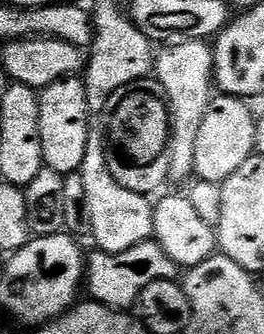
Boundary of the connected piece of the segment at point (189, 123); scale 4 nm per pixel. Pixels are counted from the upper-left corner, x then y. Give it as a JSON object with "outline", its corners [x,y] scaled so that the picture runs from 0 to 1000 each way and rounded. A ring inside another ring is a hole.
{"outline":[[[701,117],[625,141],[636,144],[610,165],[602,156],[587,168],[583,234],[614,254],[621,293],[636,299],[636,533],[655,551],[708,551],[735,524],[735,434],[750,425],[750,386],[765,386],[765,362],[780,362],[780,338],[811,293],[807,132],[765,117]]]}

